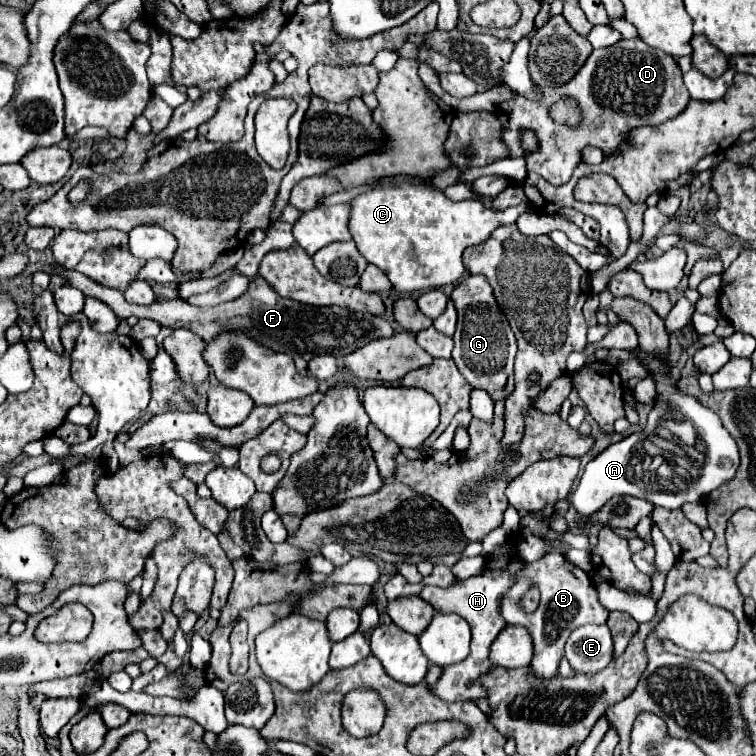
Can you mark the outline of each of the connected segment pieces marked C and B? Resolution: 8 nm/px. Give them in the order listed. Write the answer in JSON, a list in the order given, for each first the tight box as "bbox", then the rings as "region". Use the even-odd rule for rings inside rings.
[{"bbox":[350,184,528,294],"region":[[[418,184],[374,188],[356,196],[350,204],[350,232],[360,254],[388,276],[394,290],[404,294],[456,284],[466,272],[462,252],[468,246],[486,242],[496,228],[514,224],[528,210],[528,204],[522,204],[492,212],[482,202],[454,202],[438,188]]]},{"bbox":[500,552,608,678],"region":[[[548,552],[536,562],[528,562],[522,570],[516,572],[516,584],[508,588],[500,598],[500,614],[508,624],[520,624],[528,630],[534,642],[534,656],[530,662],[530,670],[536,678],[556,678],[558,664],[564,658],[564,644],[570,632],[584,624],[604,624],[608,618],[608,610],[600,606],[596,586],[584,570],[572,566],[562,554]],[[522,582],[534,582],[540,590],[540,606],[534,614],[526,614],[518,606],[518,598],[522,596]]]}]

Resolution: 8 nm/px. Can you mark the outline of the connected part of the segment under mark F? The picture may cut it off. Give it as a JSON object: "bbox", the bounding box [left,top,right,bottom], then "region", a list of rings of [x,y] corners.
{"bbox":[54,266,394,362],"region":[[[58,266],[58,268],[54,268],[54,272],[60,278],[64,278],[66,284],[82,290],[86,296],[106,302],[116,312],[118,318],[128,318],[132,314],[138,318],[152,318],[152,320],[160,322],[164,328],[188,328],[194,334],[208,338],[208,342],[212,342],[212,338],[216,338],[216,334],[222,334],[222,332],[240,332],[240,334],[248,334],[248,338],[260,342],[262,346],[268,346],[270,350],[284,352],[292,358],[300,356],[306,362],[316,356],[324,356],[324,354],[344,358],[376,338],[394,334],[392,326],[384,318],[368,314],[368,312],[352,312],[352,310],[338,308],[338,306],[316,308],[316,306],[308,306],[308,304],[300,304],[300,302],[282,298],[268,282],[264,282],[264,278],[252,280],[248,290],[232,302],[226,302],[226,304],[220,304],[214,308],[200,308],[200,306],[192,306],[190,302],[180,300],[180,298],[168,300],[164,304],[154,302],[152,306],[130,306],[124,300],[122,292],[100,286],[76,270],[64,270]]]}

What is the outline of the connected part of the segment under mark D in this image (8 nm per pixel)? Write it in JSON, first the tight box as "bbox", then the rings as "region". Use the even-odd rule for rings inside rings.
{"bbox":[496,36,690,184],"region":[[[638,36],[620,40],[616,46],[594,50],[586,64],[578,70],[576,78],[560,88],[542,92],[544,100],[540,104],[516,94],[514,100],[500,104],[496,114],[502,120],[502,138],[510,148],[510,156],[524,156],[528,170],[540,174],[552,184],[564,184],[570,180],[574,168],[582,160],[580,150],[584,146],[596,146],[602,152],[614,150],[624,140],[628,130],[646,124],[662,124],[668,118],[678,116],[690,102],[688,90],[682,82],[682,72],[674,56],[650,48]],[[562,98],[574,98],[578,102],[582,114],[580,124],[558,124],[550,118],[550,106]],[[522,128],[536,134],[538,150],[526,152],[522,148]]]}

